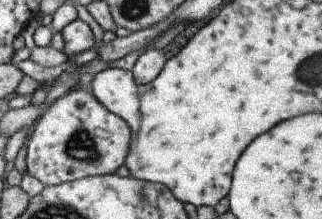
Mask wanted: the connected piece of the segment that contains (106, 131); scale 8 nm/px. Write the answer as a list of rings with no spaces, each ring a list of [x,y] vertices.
[[[69,91],[54,100],[35,122],[25,148],[26,173],[44,185],[113,174],[124,164],[131,140],[127,123],[97,102],[90,91]]]

